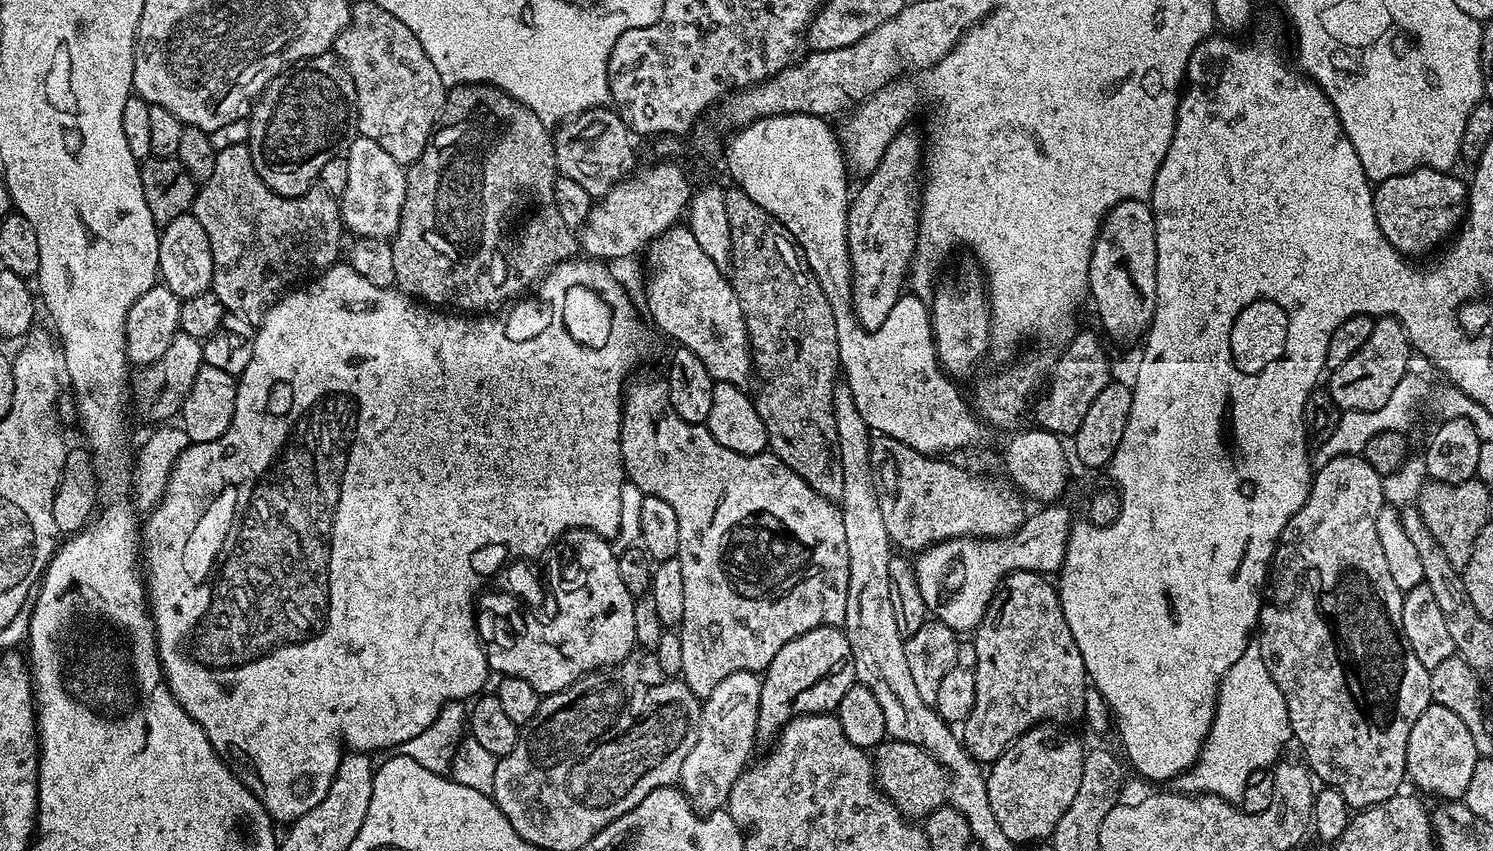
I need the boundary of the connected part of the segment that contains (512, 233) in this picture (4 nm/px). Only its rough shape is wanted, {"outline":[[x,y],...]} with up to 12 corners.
{"outline":[[445,95],[406,168],[395,287],[488,314],[578,252],[553,133]]}

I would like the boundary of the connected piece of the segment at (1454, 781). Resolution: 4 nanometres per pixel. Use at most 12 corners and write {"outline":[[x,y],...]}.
{"outline":[[1434,703],[1406,742],[1421,793],[1463,801],[1477,759],[1458,714]]}

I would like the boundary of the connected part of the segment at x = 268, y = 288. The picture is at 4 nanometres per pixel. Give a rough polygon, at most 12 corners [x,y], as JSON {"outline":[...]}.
{"outline":[[244,142],[192,212],[210,290],[253,322],[342,256],[339,199],[279,196]]}

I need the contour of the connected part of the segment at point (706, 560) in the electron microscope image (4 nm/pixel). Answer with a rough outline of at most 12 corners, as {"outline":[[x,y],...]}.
{"outline":[[629,379],[624,475],[678,518],[706,698],[843,625],[846,526]]}

